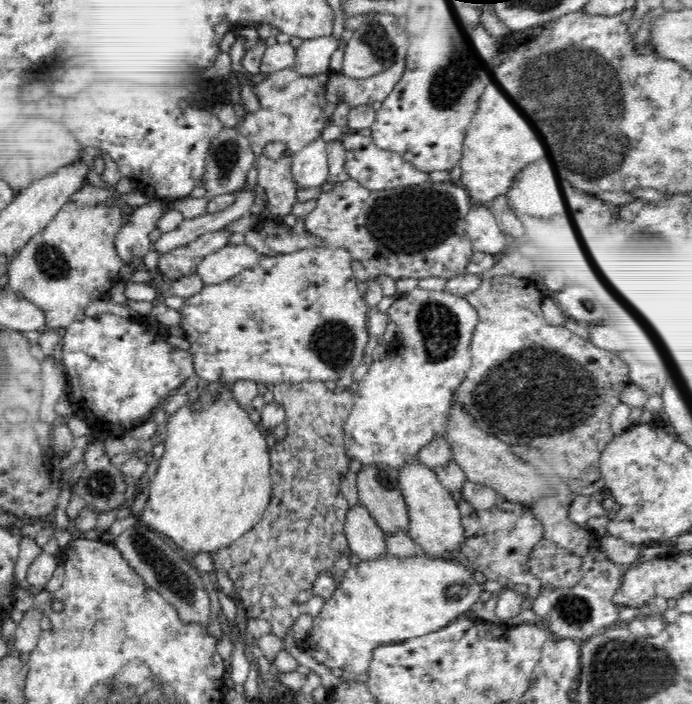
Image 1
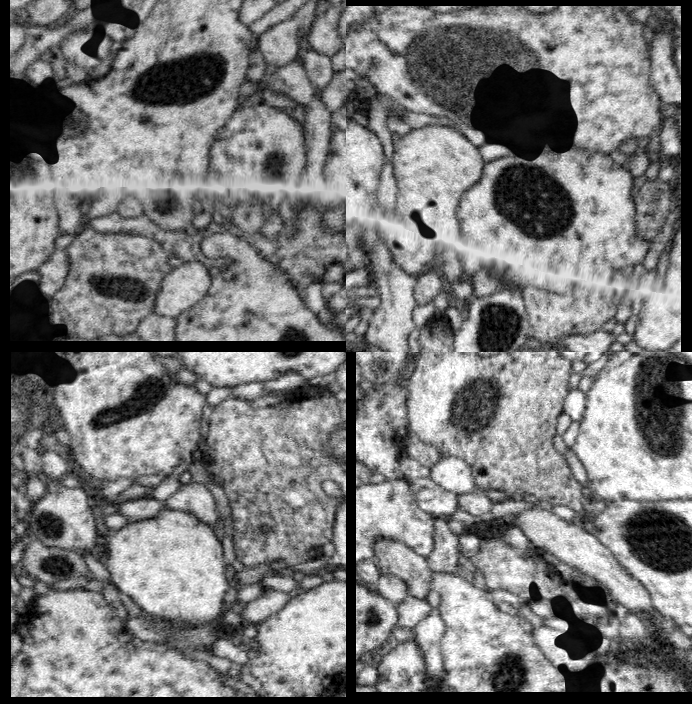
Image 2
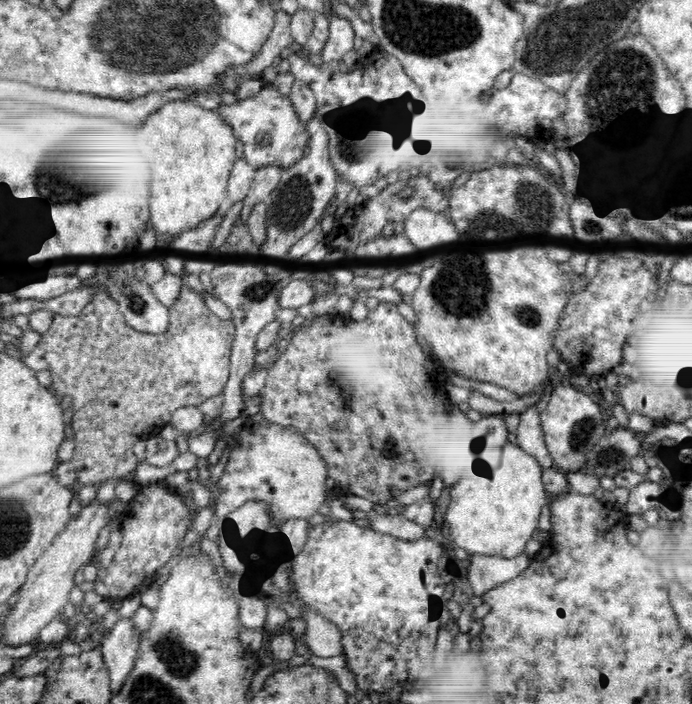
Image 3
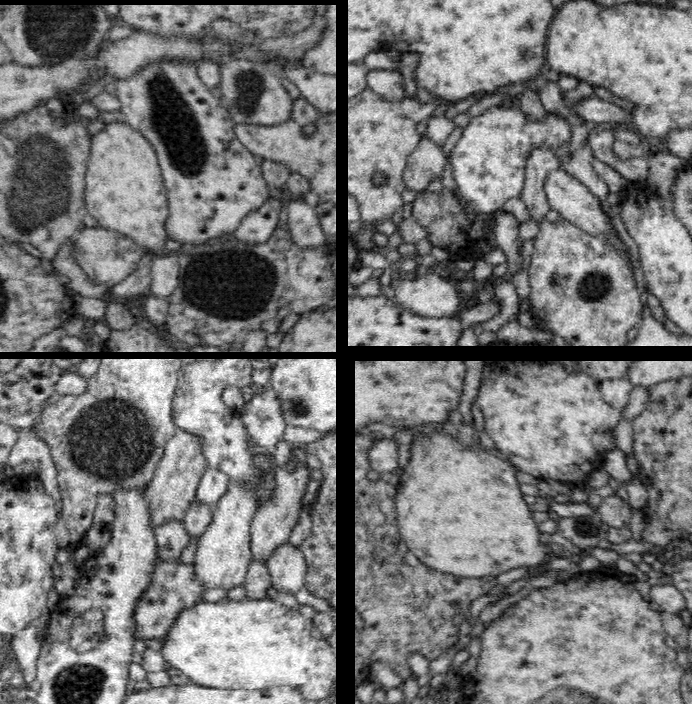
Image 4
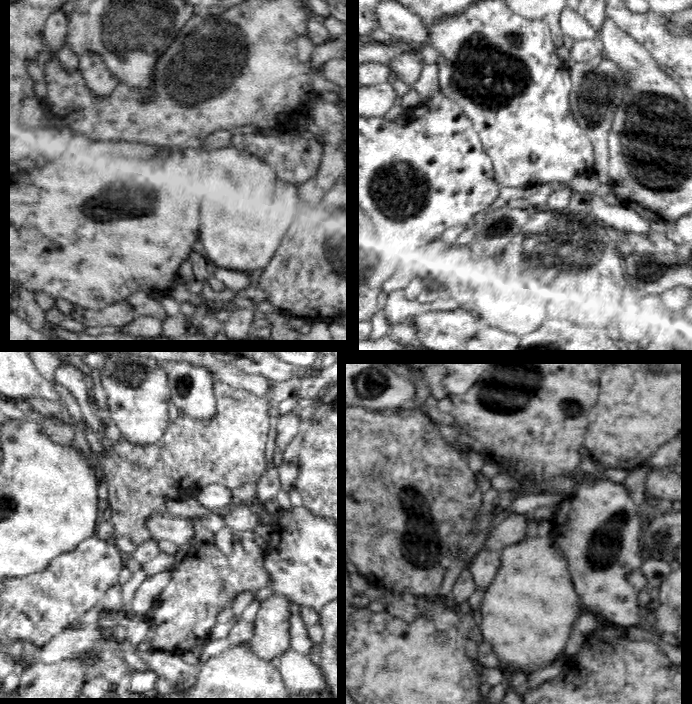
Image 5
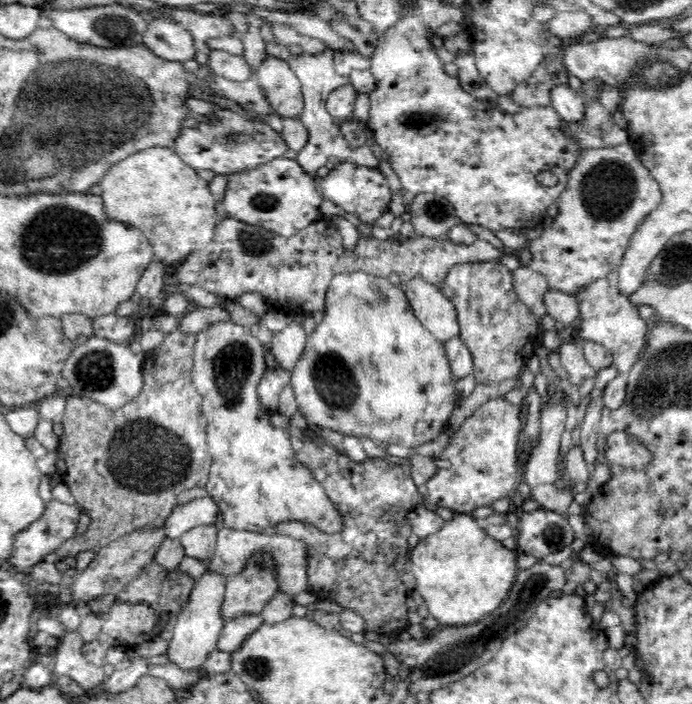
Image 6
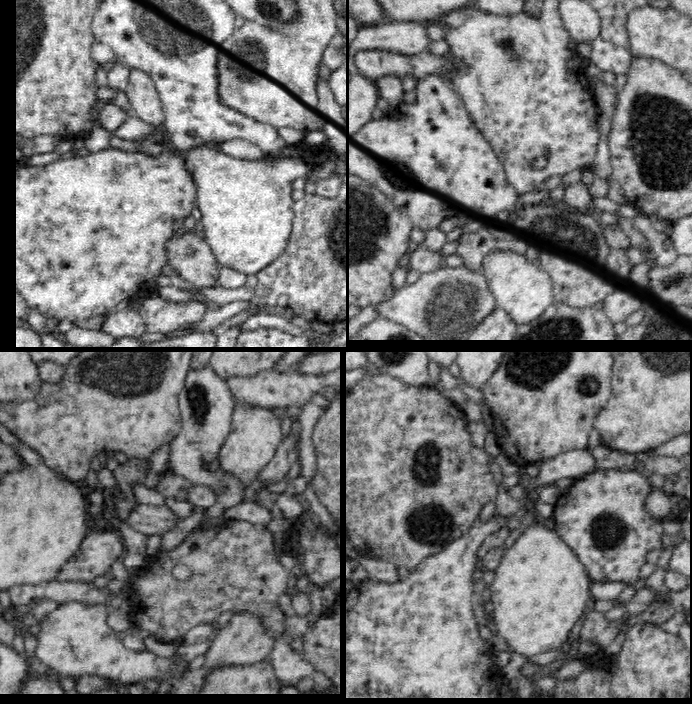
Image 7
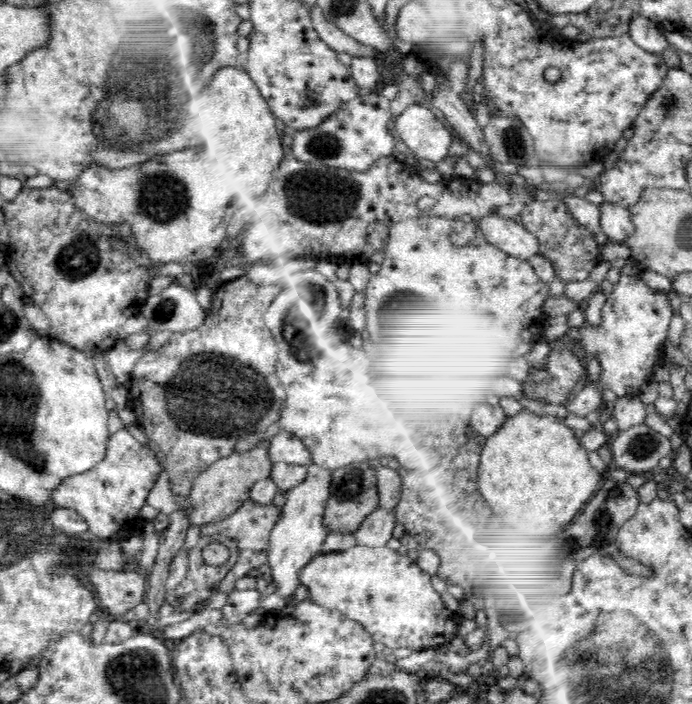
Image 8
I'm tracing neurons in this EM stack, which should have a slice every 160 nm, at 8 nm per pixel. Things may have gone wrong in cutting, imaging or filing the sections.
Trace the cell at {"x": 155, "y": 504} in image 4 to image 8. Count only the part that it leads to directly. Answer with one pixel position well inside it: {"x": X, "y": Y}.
{"x": 219, "y": 491}

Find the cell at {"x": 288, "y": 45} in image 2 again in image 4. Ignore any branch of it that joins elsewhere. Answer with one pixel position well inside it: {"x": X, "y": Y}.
{"x": 329, "y": 93}

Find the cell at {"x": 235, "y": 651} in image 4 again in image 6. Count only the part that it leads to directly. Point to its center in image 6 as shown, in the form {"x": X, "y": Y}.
{"x": 292, "y": 665}

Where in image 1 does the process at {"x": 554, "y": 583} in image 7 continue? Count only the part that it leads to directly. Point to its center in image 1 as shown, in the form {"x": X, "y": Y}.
{"x": 213, "y": 481}

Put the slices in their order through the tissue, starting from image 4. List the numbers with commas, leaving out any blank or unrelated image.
4, 1, 8, 6, 2, 3, 5, 7

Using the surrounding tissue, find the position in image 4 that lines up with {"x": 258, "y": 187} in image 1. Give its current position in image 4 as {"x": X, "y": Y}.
{"x": 401, "y": 218}

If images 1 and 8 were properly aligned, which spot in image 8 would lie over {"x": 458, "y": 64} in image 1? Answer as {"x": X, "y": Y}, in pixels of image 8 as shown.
{"x": 266, "y": 30}

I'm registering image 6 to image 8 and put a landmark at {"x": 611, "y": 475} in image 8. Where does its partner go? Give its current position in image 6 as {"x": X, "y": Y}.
{"x": 521, "y": 558}

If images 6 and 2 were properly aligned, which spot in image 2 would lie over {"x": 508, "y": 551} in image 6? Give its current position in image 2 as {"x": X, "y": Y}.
{"x": 110, "y": 528}

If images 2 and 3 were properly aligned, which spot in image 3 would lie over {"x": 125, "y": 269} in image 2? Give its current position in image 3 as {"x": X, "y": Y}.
{"x": 488, "y": 213}

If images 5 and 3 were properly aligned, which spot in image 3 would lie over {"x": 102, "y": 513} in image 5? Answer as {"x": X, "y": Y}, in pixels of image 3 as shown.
{"x": 67, "y": 449}

